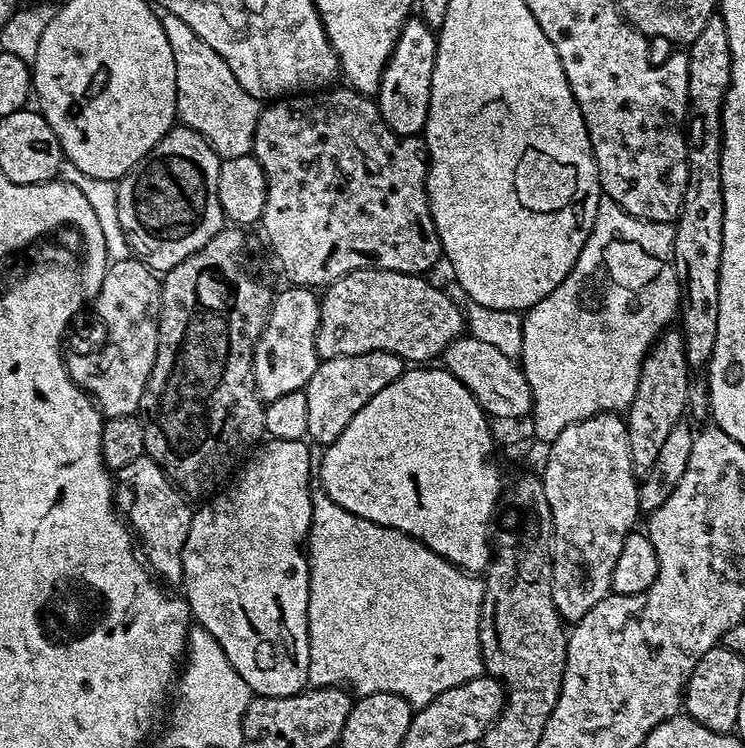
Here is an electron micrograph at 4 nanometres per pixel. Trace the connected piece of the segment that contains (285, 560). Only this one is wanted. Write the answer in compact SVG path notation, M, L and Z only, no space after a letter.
M269 439L261 443L243 461L231 483L193 511L190 534L186 534L186 546L182 550L182 595L188 601L193 621L214 634L230 666L242 674L258 696L299 696L308 684L312 659L308 641L310 582L305 544L312 517L314 456L312 460L311 450L304 440Z

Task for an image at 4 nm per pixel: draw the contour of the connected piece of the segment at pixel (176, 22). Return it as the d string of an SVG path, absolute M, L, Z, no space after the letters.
M164 14L160 16L160 21L162 30L166 30L166 42L170 42L170 50L174 54L176 115L179 123L185 129L195 133L197 137L204 136L200 138L211 144L213 150L223 159L229 160L249 155L254 142L254 130L258 126L261 101L255 100L250 94L246 94L246 90L242 90L242 86L238 86L238 78L234 78L234 74L230 74L230 66L226 66L222 57L214 54L214 50L210 50L210 46L206 46L206 42L202 42L202 38L198 38L198 34L194 34L194 30L190 30L190 26L186 26L186 22L182 22L182 18Z

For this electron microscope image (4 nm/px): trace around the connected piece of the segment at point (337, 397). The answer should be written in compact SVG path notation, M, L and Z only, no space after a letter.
M367 352L353 356L339 356L329 360L321 360L314 370L308 387L303 389L310 414L306 421L307 439L313 445L327 446L335 442L338 434L346 430L350 418L378 394L378 390L386 390L390 382L394 382L406 371L406 362L398 354L389 352Z

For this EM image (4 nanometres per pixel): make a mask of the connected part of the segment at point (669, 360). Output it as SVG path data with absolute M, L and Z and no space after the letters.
M665 330L656 337L652 347L648 349L648 355L644 357L638 390L634 390L632 405L626 409L630 458L637 473L646 473L650 466L654 466L670 430L681 423L683 416L680 415L685 415L688 406L689 383L690 369L684 349L684 337L679 331Z

